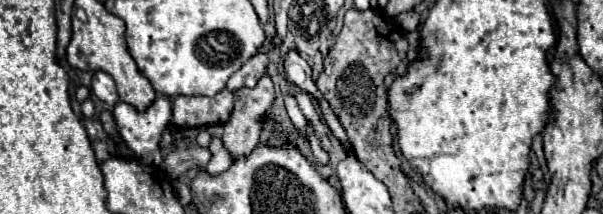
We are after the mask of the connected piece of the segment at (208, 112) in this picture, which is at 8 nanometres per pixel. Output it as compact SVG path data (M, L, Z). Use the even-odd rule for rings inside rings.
M227 88L213 98L177 96L173 100L173 124L181 128L199 128L225 124L233 112L233 92Z

